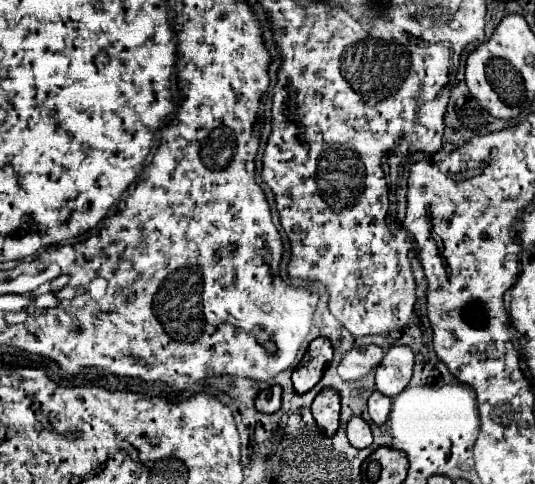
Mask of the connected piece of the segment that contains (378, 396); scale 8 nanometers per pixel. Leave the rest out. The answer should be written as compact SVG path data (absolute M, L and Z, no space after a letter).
M376 390L376 392L370 396L370 400L368 400L368 414L372 416L374 424L380 426L380 424L386 422L388 414L390 414L390 406L392 406L392 400L386 398L382 392Z

